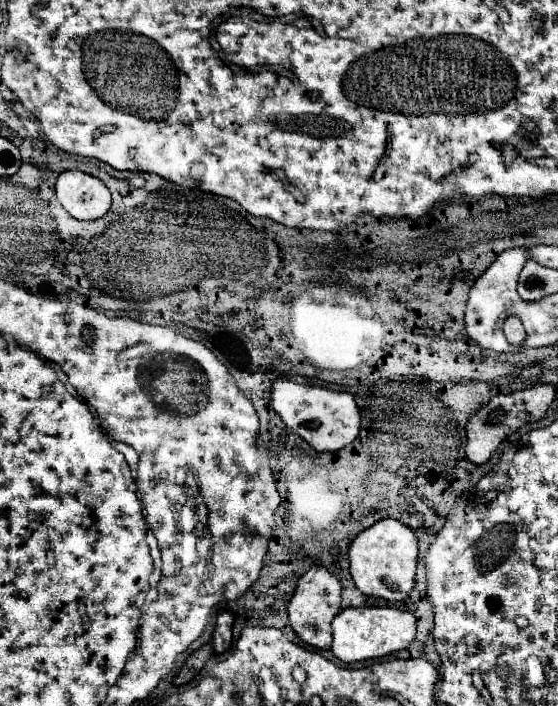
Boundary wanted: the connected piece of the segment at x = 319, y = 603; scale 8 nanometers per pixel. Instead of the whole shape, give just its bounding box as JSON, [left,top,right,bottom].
[288,567,342,649]

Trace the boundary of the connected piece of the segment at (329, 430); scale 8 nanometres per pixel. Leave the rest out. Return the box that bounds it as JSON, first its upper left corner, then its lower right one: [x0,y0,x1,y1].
[272,379,360,451]

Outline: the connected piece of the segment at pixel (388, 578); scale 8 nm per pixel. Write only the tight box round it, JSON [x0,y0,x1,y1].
[350,519,418,601]

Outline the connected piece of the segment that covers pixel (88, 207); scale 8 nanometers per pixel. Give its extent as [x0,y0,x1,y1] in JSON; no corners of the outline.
[56,169,110,221]

